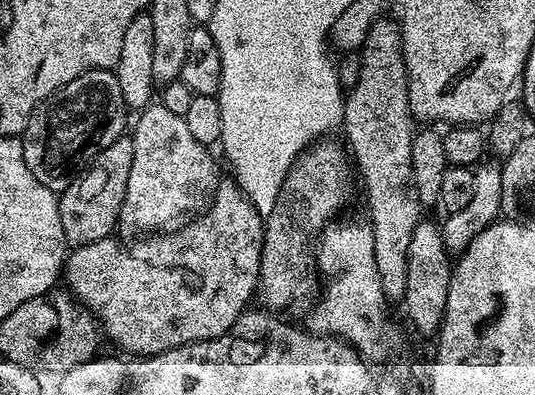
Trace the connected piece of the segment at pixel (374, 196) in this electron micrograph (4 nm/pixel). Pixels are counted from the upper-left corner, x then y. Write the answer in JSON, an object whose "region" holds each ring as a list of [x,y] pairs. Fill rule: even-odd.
{"region":[[[393,16],[375,20],[359,53],[361,56],[359,80],[355,80],[355,88],[345,94],[343,131],[345,130],[345,138],[349,141],[348,153],[355,163],[356,173],[357,170],[361,173],[361,182],[365,185],[365,198],[369,201],[367,217],[373,225],[375,268],[379,272],[379,282],[383,284],[386,299],[401,300],[404,299],[407,288],[407,248],[411,244],[411,232],[415,230],[415,224],[422,219],[423,207],[417,199],[411,172],[411,140],[415,133],[415,122],[409,108],[409,77],[403,60],[400,21]]]}

